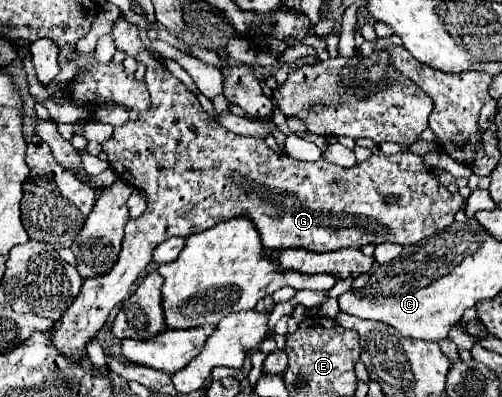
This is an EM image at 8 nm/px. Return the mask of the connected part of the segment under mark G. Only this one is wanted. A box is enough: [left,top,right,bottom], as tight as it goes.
[55,17,465,359]

